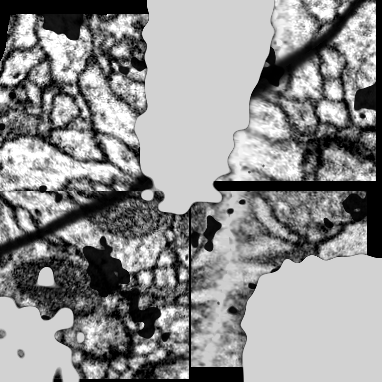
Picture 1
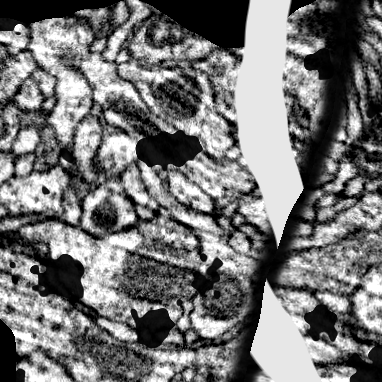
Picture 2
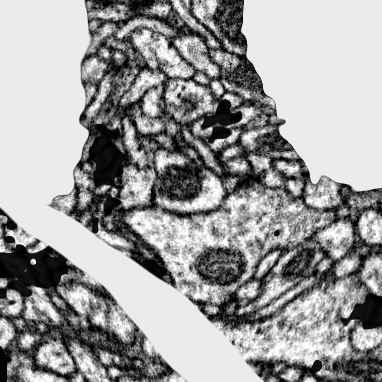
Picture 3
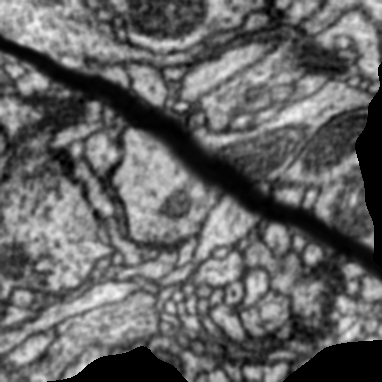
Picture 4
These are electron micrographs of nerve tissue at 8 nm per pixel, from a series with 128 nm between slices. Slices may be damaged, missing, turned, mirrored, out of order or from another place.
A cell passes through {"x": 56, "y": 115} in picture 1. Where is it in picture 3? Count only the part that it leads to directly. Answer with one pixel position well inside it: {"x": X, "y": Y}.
{"x": 137, "y": 185}

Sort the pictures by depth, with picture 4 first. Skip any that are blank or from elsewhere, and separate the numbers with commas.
4, 3, 2, 1

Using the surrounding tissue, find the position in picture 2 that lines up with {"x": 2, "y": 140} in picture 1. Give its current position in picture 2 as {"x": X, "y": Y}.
{"x": 33, "y": 163}

